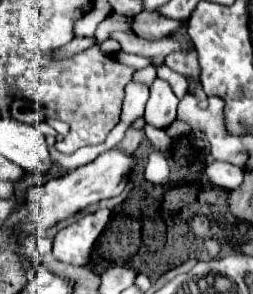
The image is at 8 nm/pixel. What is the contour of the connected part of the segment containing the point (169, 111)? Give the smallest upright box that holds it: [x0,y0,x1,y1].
[144,78,178,128]

